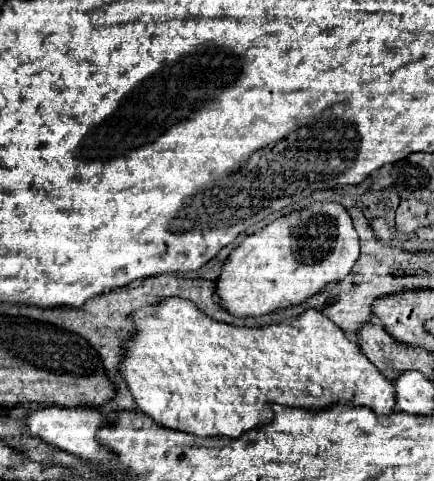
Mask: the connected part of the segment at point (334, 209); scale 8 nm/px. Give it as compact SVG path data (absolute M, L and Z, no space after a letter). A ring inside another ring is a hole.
M314 202L248 234L222 266L216 292L230 314L262 316L300 304L326 284L342 280L352 270L358 254L358 234L348 210L338 202Z

